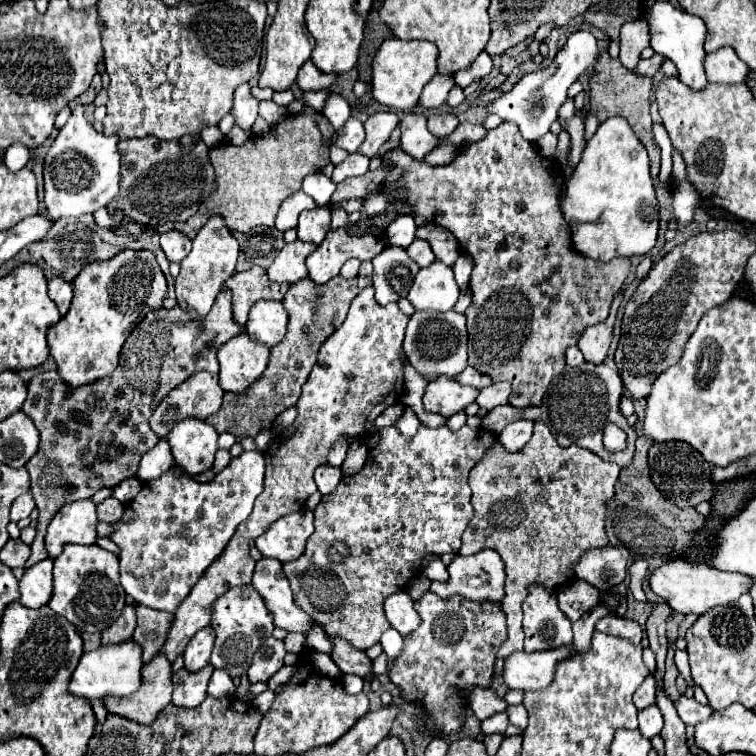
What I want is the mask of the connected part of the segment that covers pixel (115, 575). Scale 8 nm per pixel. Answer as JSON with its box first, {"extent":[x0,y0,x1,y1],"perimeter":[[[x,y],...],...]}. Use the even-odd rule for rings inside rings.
{"extent":[49,544,125,632],"perimeter":[[[67,544],[63,554],[55,558],[55,588],[49,606],[65,616],[79,632],[103,632],[113,624],[125,608],[125,590],[119,584],[119,560],[115,554],[91,544]]]}

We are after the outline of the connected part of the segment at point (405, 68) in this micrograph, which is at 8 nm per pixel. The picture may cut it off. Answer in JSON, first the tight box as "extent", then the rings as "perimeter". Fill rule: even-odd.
{"extent":[371,38,437,110],"perimeter":[[[399,38],[385,40],[373,58],[373,80],[371,80],[373,98],[379,104],[395,110],[415,108],[423,86],[435,76],[435,60],[437,60],[437,48],[433,42],[427,40],[405,42]]]}

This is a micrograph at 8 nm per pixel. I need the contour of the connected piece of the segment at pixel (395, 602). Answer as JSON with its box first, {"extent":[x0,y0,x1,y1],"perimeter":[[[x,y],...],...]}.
{"extent":[385,592,421,636],"perimeter":[[[397,592],[385,600],[385,616],[401,636],[411,634],[421,624],[417,612],[413,610],[413,600],[407,592]]]}

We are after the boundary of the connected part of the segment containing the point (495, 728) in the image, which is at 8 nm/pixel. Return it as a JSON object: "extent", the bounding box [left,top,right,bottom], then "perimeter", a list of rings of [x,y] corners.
{"extent":[481,712,509,734],"perimeter":[[[499,712],[499,714],[493,714],[489,716],[487,720],[481,722],[481,730],[485,734],[505,734],[505,728],[507,728],[509,720],[507,720],[507,714],[505,712]]]}

